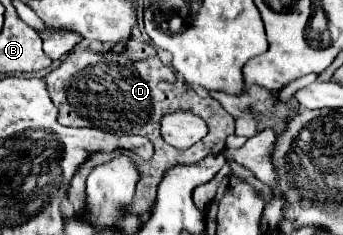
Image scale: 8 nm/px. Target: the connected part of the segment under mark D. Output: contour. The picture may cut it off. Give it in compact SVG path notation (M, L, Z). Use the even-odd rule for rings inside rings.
M129 39L121 53L93 51L89 47L79 45L71 53L67 53L63 63L55 71L45 75L45 81L51 91L51 99L59 109L61 125L125 131L133 135L143 135L153 143L155 155L149 160L143 160L131 152L126 153L141 171L141 181L137 185L137 193L129 209L133 215L141 215L149 211L165 171L169 171L175 165L195 165L207 155L223 153L225 139L229 137L229 133L235 131L235 119L227 111L223 111L219 101L179 81L175 73L161 63L155 47L147 43L139 43L135 39ZM95 65L99 65L99 71L85 71L85 69L93 69ZM167 111L191 111L193 115L203 117L209 127L209 133L187 151L179 151L167 145L159 131L159 123L163 115L167 115Z

